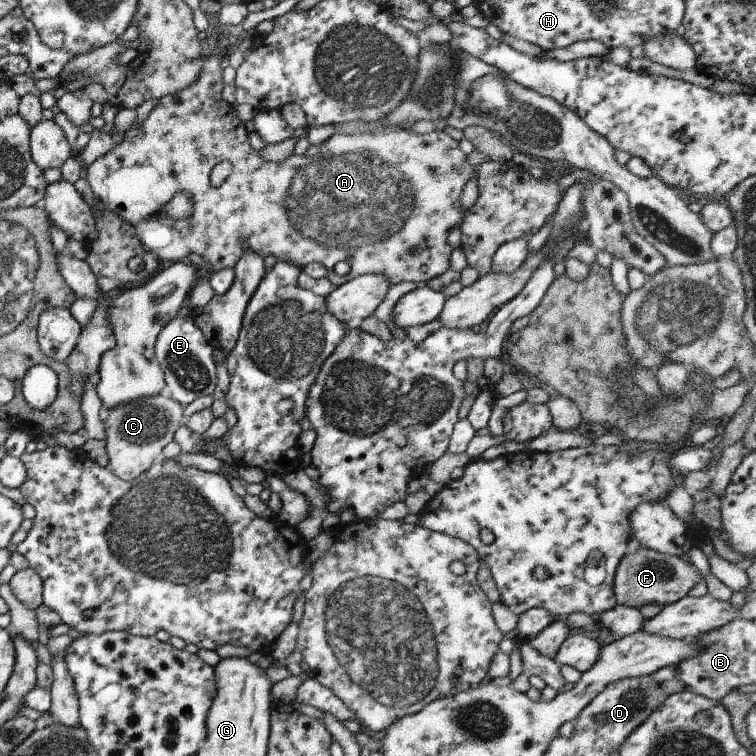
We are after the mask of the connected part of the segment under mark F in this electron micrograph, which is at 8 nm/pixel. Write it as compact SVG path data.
M639 548L633 554L625 554L614 573L612 590L616 605L640 609L649 604L671 605L687 595L687 592L703 578L693 565L674 555Z

